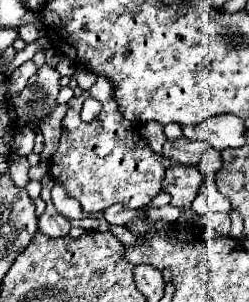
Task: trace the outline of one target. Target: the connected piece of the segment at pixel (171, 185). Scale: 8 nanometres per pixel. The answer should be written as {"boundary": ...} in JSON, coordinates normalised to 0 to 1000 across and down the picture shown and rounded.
{"boundary":[[[703,543],[671,556],[663,589],[647,603],[647,629],[687,649],[687,682],[727,682],[759,689],[767,669],[783,662],[791,636],[807,616],[807,576],[783,550],[743,550],[743,543]]]}

